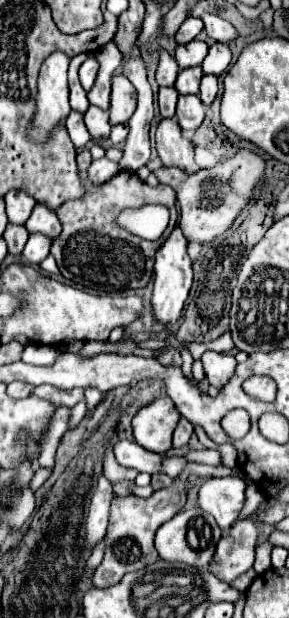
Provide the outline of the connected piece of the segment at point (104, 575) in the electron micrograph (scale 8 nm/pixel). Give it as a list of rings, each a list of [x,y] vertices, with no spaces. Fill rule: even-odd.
[[[188,463],[184,467],[184,471],[174,479],[174,485],[170,485],[168,489],[160,489],[154,491],[150,497],[140,499],[136,495],[128,495],[128,497],[114,497],[112,499],[112,507],[110,507],[110,521],[108,521],[108,529],[106,529],[106,551],[104,551],[104,559],[98,565],[92,583],[94,587],[110,587],[116,585],[126,573],[130,571],[140,571],[146,565],[154,563],[158,559],[158,553],[154,549],[154,533],[156,529],[172,519],[186,503],[186,487],[188,487],[188,477],[197,475],[199,477],[226,477],[226,475],[242,475],[244,481],[250,485],[252,481],[242,473],[242,469],[228,469],[224,465],[218,467],[208,467],[208,465],[200,463]]]

